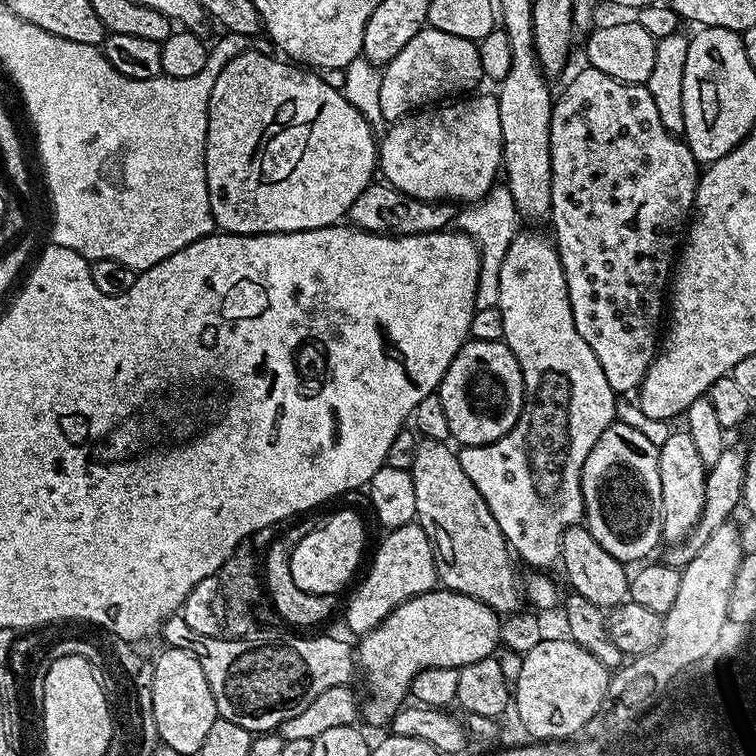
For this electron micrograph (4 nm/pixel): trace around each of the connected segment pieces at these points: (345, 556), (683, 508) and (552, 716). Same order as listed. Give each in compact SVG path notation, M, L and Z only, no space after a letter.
M336 512L328 521L317 523L314 530L310 530L310 534L306 534L306 538L302 538L302 542L298 542L298 546L294 546L292 557L290 558L290 574L294 574L294 582L298 585L298 590L306 590L310 594L318 594L319 596L336 596L347 586L353 583L352 575L356 572L356 567L360 564L360 559L364 556L364 524L360 521L360 516L356 512Z
M686 430L669 431L666 442L662 442L658 454L658 478L662 478L662 530L661 537L669 545L680 543L696 528L700 515L704 509L704 495L706 494L706 469L702 458L698 455L698 449L694 446L694 438Z
M545 638L538 642L538 646L534 646L534 650L523 653L524 661L522 662L522 672L514 683L514 712L520 715L520 724L529 732L530 737L535 738L540 742L560 742L563 736L572 736L575 732L583 733L587 727L590 718L594 718L599 709L599 704L602 703L604 695L607 694L607 688L610 679L609 669L602 666L602 662L598 662L598 658L594 658L594 654L590 654L590 650L586 650L581 644L575 644L570 638L564 640L551 640Z

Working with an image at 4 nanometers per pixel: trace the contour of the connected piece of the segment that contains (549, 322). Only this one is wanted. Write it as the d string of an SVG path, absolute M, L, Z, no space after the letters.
M517 231L516 236L510 242L510 250L506 250L506 258L502 258L502 274L498 274L498 294L496 295L498 307L502 314L502 330L504 331L503 343L518 358L518 366L522 370L524 379L524 409L518 418L518 422L502 438L498 438L493 444L482 446L464 446L459 449L458 455L462 462L462 470L466 470L466 478L478 486L478 494L486 498L486 506L490 506L490 514L494 514L494 522L502 530L502 534L508 539L508 547L517 557L520 556L526 563L532 564L533 569L548 570L560 559L560 547L562 546L562 534L566 534L568 528L575 528L584 518L584 499L582 498L582 466L586 462L586 454L594 450L594 442L602 438L602 430L606 430L616 420L617 393L612 391L610 382L606 382L606 374L602 374L602 366L598 366L598 358L594 358L594 350L586 346L586 338L578 334L578 326L574 326L574 314L570 306L570 294L566 286L566 274L562 270L559 251L551 239L539 236L536 232Z

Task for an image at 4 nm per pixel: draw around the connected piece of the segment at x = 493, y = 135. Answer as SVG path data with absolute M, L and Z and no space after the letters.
M469 95L417 110L395 121L378 144L378 168L398 191L419 200L475 202L497 183L504 143L498 99Z

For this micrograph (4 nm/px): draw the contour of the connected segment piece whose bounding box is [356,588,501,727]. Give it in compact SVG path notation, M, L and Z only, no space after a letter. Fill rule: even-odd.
M445 588L432 589L398 605L378 627L365 633L356 646L358 680L360 676L358 703L363 721L374 726L387 727L394 714L400 712L407 703L413 678L422 669L461 669L471 662L493 657L500 646L500 621L499 613L485 603Z

